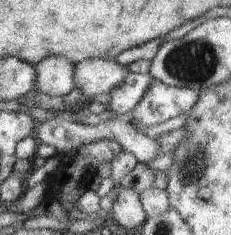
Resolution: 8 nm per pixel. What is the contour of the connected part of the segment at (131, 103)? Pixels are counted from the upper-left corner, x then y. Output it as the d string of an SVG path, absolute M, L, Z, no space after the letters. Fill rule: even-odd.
M131 72L126 81L109 94L111 102L107 105L107 110L114 111L119 115L131 113L147 96L155 81L150 74L133 74Z

